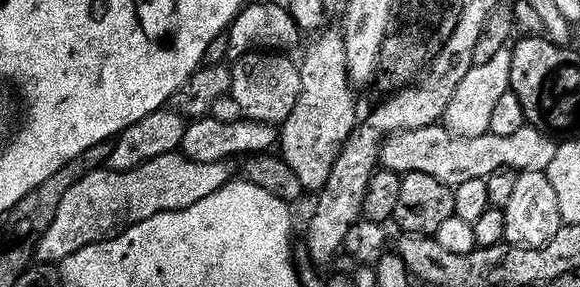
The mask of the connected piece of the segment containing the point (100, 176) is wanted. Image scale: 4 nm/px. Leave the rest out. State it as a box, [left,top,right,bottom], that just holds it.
[35,152,235,264]

